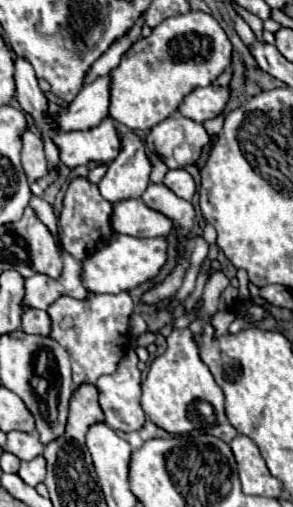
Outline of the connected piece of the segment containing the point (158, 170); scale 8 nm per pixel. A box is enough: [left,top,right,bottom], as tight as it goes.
[148,152,168,184]

